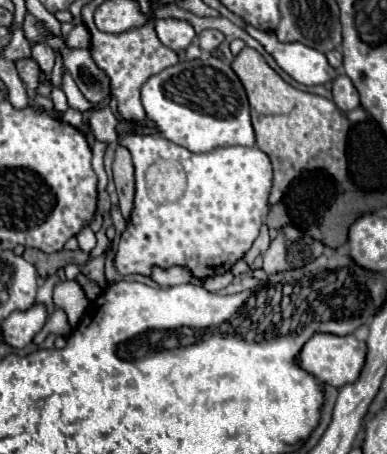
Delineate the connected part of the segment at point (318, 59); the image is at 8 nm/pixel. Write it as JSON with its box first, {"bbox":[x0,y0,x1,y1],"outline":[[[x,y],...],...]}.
{"bbox":[244,26,336,86],"outline":[[[254,26],[244,28],[252,38],[256,38],[264,50],[276,60],[276,64],[296,82],[314,86],[326,84],[336,78],[336,70],[330,68],[326,56],[314,48],[300,42],[280,42],[274,32],[262,32]]]}

